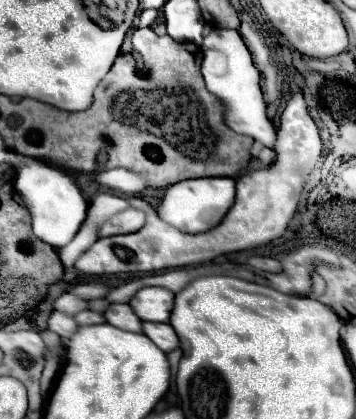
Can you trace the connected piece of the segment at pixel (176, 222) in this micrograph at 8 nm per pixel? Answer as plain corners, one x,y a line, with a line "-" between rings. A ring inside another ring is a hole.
196,178
196,180
182,180
178,184
172,184
166,188
166,194
156,208
158,218
168,222
170,226
178,228
180,232
204,232
216,226
220,218
228,212
228,206
232,206
236,194
236,184
232,178

